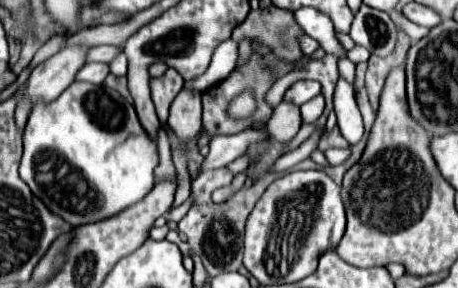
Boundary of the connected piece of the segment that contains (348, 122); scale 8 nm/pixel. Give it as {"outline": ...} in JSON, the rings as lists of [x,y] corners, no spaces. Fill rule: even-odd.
{"outline":[[[339,79],[333,101],[335,101],[337,125],[343,133],[343,137],[349,141],[349,145],[355,145],[363,137],[363,121],[361,121],[361,113],[357,109],[357,103],[355,103],[353,87],[347,85],[343,79]]]}

